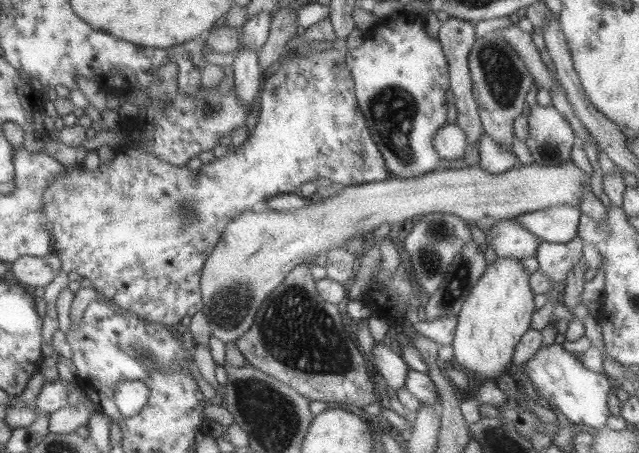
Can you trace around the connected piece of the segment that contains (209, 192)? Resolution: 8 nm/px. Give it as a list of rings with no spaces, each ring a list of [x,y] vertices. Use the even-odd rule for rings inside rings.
[[[329,48],[327,51],[304,51],[298,53],[296,57],[288,57],[282,61],[280,67],[275,66],[273,72],[268,73],[263,79],[264,87],[260,91],[260,109],[258,109],[258,121],[252,131],[248,131],[247,138],[242,145],[235,148],[234,153],[227,153],[224,157],[215,158],[212,164],[201,165],[196,170],[190,170],[188,167],[176,167],[166,161],[160,161],[152,153],[146,153],[142,149],[130,149],[122,147],[115,152],[115,158],[108,165],[100,164],[97,170],[88,170],[83,165],[74,165],[70,167],[70,172],[54,176],[49,184],[46,184],[45,190],[41,193],[41,215],[45,221],[50,238],[50,253],[57,256],[61,265],[62,272],[77,273],[79,277],[90,280],[90,285],[98,293],[102,294],[107,300],[110,300],[119,309],[129,311],[136,317],[146,322],[160,323],[169,326],[175,326],[180,323],[184,315],[191,315],[202,309],[201,294],[199,288],[199,277],[201,274],[204,260],[214,249],[214,244],[218,241],[220,233],[225,225],[239,213],[259,209],[262,207],[265,199],[272,196],[278,196],[283,193],[298,192],[302,183],[307,181],[315,182],[315,179],[322,177],[330,180],[332,185],[346,187],[356,184],[369,184],[385,180],[388,175],[388,169],[371,138],[366,120],[359,110],[356,97],[354,95],[353,81],[350,70],[346,67],[345,55],[343,51]]]

